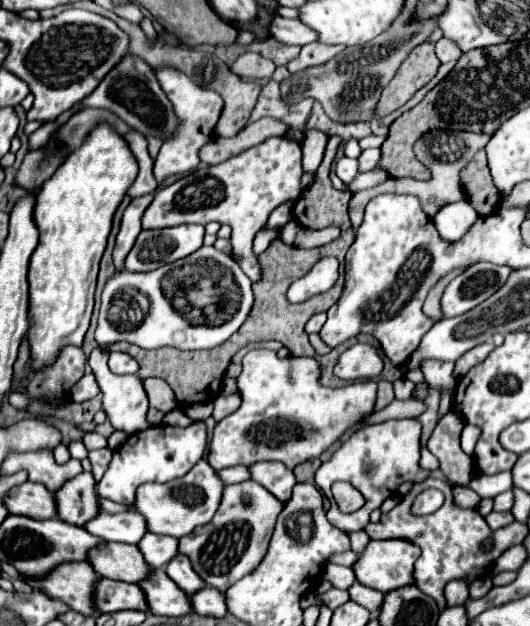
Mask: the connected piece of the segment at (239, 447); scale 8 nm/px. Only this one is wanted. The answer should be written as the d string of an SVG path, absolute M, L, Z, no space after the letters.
M249 350L243 358L243 372L237 378L237 392L241 394L241 406L231 416L217 422L213 436L209 440L207 462L215 468L229 468L237 464L253 464L259 460L277 460L287 468L295 468L297 464L319 458L323 450L327 450L335 440L341 438L343 430L355 426L363 416L373 412L377 382L355 382L341 388L325 388L319 386L319 364L313 358L277 358L273 350Z

